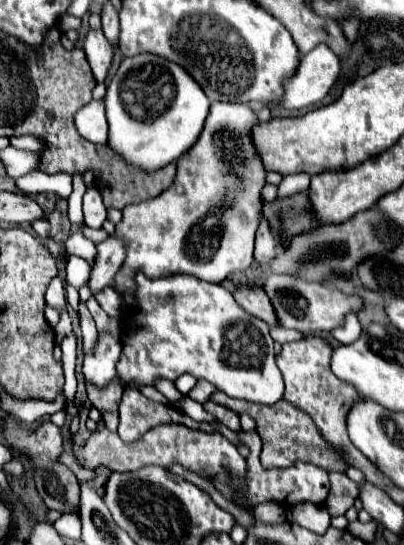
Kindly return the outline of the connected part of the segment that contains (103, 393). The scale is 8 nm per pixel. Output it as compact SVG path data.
M114 379L106 389L96 389L86 383L86 389L88 389L90 403L100 409L106 427L110 431L116 431L118 429L118 399L122 399L122 391L124 391L120 381Z

